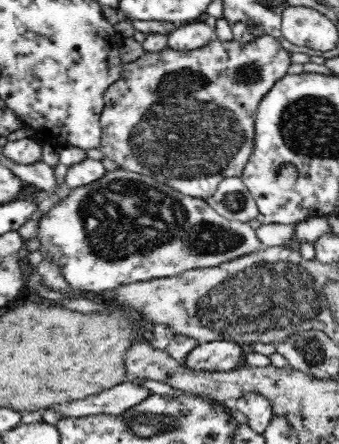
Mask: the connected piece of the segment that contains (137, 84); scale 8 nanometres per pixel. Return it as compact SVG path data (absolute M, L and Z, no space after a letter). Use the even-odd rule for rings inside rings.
M262 35L249 43L240 43L234 39L231 41L221 41L211 39L203 47L191 51L184 49L171 49L167 46L161 51L145 51L136 60L124 64L124 69L120 79L112 83L104 95L104 108L100 117L102 127L102 138L100 150L104 155L115 161L122 170L135 172L144 176L152 176L157 181L171 186L173 189L195 197L211 197L219 182L226 177L241 177L243 167L245 167L254 145L254 119L256 109L259 107L263 96L281 79L287 77L291 67L291 53L288 52L278 39L272 35Z

